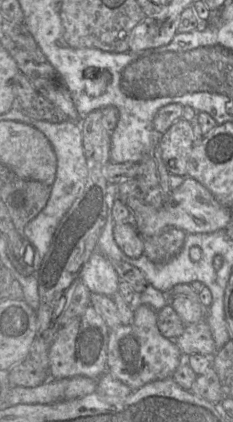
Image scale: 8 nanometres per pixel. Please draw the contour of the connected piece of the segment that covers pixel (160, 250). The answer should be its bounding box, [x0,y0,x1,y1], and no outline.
[142,228,186,263]

